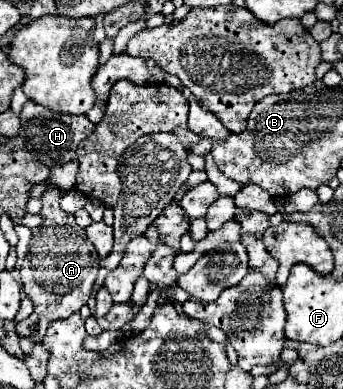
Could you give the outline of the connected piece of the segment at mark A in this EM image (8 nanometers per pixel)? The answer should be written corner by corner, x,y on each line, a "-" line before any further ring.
55,185
47,187
41,195
39,215
43,217
43,223
33,229
29,249
21,265
21,285
25,295
33,301
35,311
25,321
17,323
17,333
31,337
37,343
43,341
45,329
51,321
67,319
89,301
101,259
93,243
85,239
85,231
75,223
75,217
59,207
59,199
61,191

